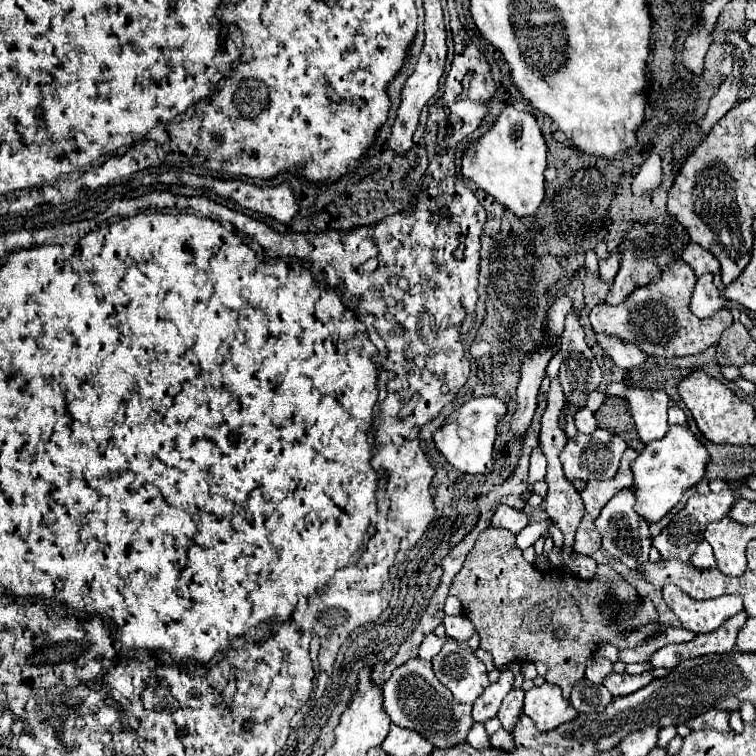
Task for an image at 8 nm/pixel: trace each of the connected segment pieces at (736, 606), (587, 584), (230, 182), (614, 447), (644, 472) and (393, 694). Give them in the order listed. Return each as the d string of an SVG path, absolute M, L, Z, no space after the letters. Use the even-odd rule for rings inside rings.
M673 585L663 587L663 599L681 619L681 625L693 633L715 631L743 609L743 601L735 594L697 601Z
M487 527L479 535L473 551L469 553L469 559L465 559L465 567L453 579L449 595L455 595L461 599L465 615L473 621L475 631L481 637L481 649L485 649L493 655L495 667L501 667L501 665L513 663L513 661L515 663L541 661L549 667L547 677L545 677L547 683L559 685L563 693L569 693L573 683L585 675L587 659L597 651L597 647L601 643L611 643L617 649L637 649L637 647L645 645L653 635L661 633L661 629L663 629L661 623L647 623L645 627L639 627L637 631L621 631L619 619L629 615L629 611L633 611L633 607L637 607L637 603L641 603L641 595L609 565L599 565L597 571L605 571L605 573L603 575L599 573L591 581L583 581L569 573L539 571L539 569L535 569L535 565L531 565L529 561L523 559L521 551L515 547L515 535L511 531ZM605 605L611 605L611 611L617 611L617 613L611 613L611 615L603 613ZM583 613L589 615L589 621L583 619ZM557 627L567 629L565 637L559 639L555 635Z
M183 171L180 176L180 181L184 182L184 185L191 187L199 187L204 189L213 189L214 192L223 199L230 199L237 201L241 207L247 207L255 213L261 213L261 215L271 215L275 217L277 221L281 223L289 223L297 211L299 211L299 203L297 203L297 195L295 191L289 187L289 183L281 183L281 185L275 185L275 187L257 187L255 183L249 183L249 181L237 181L237 179L216 179L205 176L197 176Z
M597 429L591 435L577 433L573 439L567 441L565 449L561 451L561 463L563 463L565 477L569 479L569 483L575 483L575 481L589 483L589 481L613 479L613 475L617 475L617 467L619 467L619 461L621 461L625 449L627 449L625 441L611 431Z
M671 425L667 435L663 439L657 439L649 443L639 457L631 463L633 475L635 475L635 511L647 519L649 523L659 521L671 507L675 507L681 499L681 495L697 485L707 471L711 457L705 449L705 445L695 437L695 433L687 425Z
M419 657L409 659L405 665L393 671L391 679L383 685L383 707L395 725L425 735L425 739L429 739L437 749L465 743L469 729L475 725L475 719L471 717L471 705L457 703L451 691L437 681L431 661Z

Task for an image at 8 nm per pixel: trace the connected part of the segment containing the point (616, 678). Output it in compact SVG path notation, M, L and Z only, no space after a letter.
M645 671L641 675L617 675L617 673L611 673L607 679L605 679L605 687L617 697L617 695L631 695L635 693L637 689L649 685L653 681L653 673L651 671Z

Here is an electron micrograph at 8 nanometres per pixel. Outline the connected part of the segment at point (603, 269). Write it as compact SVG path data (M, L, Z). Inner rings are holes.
M618 248L616 253L612 253L609 258L605 260L599 260L599 272L601 279L605 282L612 283L615 275L619 269L621 260L621 251Z

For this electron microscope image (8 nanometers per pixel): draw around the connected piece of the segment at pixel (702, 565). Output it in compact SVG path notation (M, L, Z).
M701 541L697 545L697 551L691 557L691 565L697 567L697 569L715 569L717 567L713 549L711 549L711 545L707 541Z

